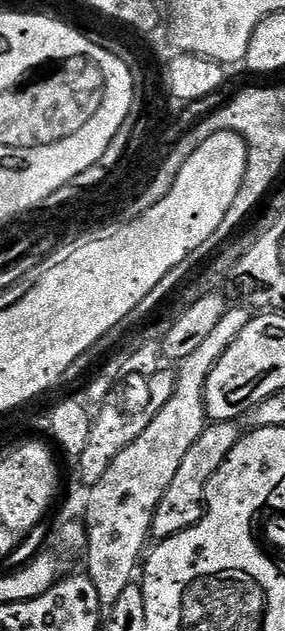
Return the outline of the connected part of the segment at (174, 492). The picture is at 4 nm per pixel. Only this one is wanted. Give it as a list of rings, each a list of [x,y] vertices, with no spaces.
[[[213,422],[199,434],[199,438],[187,450],[187,458],[179,464],[179,474],[171,482],[167,494],[159,502],[153,515],[153,530],[151,533],[154,541],[160,542],[195,526],[205,513],[205,491],[219,466],[231,454],[231,450],[241,441],[243,435],[242,425],[237,422]]]

